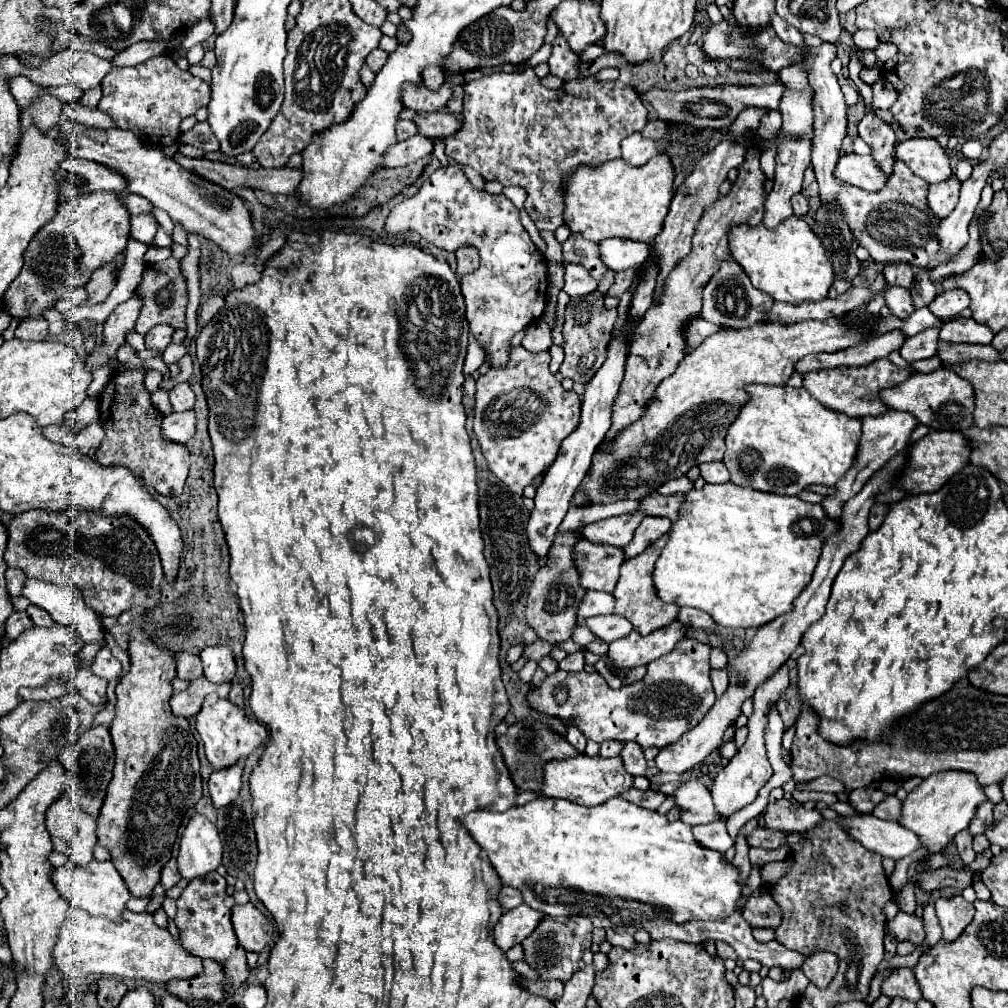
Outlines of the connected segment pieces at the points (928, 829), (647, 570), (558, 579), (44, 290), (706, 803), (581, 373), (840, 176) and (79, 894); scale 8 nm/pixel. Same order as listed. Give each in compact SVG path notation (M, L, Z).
M937 772L907 794L901 804L901 816L897 822L907 830L913 830L919 836L921 846L927 848L929 854L939 854L947 848L949 842L953 842L957 832L969 826L977 806L983 800L987 800L987 796L983 794L975 776L971 776L969 772Z
M663 536L661 540L651 544L651 548L647 548L639 556L635 556L631 560L625 560L623 562L623 572L621 572L619 582L615 586L615 592L613 592L613 596L615 596L615 612L613 614L627 618L633 624L633 630L639 632L641 636L647 636L653 630L671 624L675 620L675 616L677 616L677 610L679 610L679 606L675 606L675 604L661 602L655 596L655 586L651 582L651 574L653 574L655 562L657 562L663 546L665 546L665 540L667 540L667 536Z
M559 532L551 544L551 550L545 558L545 564L539 568L527 596L525 618L535 634L551 644L569 640L571 630L577 624L577 606L585 596L585 588L579 586L579 574L573 566L573 546L581 538L581 532Z
M91 192L63 202L55 218L43 226L25 250L25 264L5 292L5 312L17 320L41 318L63 294L75 286L85 286L91 274L115 260L129 240L129 212L115 192Z
M683 780L683 784L679 784L679 788L669 796L675 798L675 806L681 810L683 824L695 826L719 818L715 814L711 792L697 780Z
M595 290L587 296L571 298L565 308L565 324L563 324L565 362L561 364L559 372L565 378L571 378L573 382L587 384L605 362L605 348L607 348L607 340L611 338L611 332L615 328L615 322L617 322L617 308L607 310L603 306L603 298L601 298L599 290Z
M853 152L843 154L835 166L833 176L837 180L843 180L851 186L859 186L869 192L877 192L885 186L887 176L883 170L875 164L871 156L857 156Z
M67 860L67 864L53 868L51 872L53 876L53 886L55 890L71 904L77 908L83 908L87 914L91 916L107 916L111 920L121 920L121 912L125 910L125 902L131 898L123 878L119 876L119 872L115 870L111 860L105 862L97 862L93 860L87 866L75 864L73 860Z

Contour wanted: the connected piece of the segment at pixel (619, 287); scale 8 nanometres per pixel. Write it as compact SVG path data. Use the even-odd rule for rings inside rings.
M635 270L615 272L615 282L613 282L613 286L609 288L609 294L617 294L617 296L621 296L623 292L627 292L627 290L631 288L633 278L635 278Z

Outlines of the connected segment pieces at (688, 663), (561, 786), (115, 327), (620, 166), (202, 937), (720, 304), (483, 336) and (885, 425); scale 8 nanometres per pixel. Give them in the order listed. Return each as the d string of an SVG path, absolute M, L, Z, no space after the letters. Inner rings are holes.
M683 638L667 656L661 656L647 666L643 680L621 686L619 690L609 688L605 678L597 672L565 672L559 668L539 686L533 686L525 698L527 704L541 714L573 722L587 740L599 744L605 740L637 742L643 750L651 746L665 748L695 728L717 700L709 680L709 652L711 648L707 644L701 644L695 638ZM563 682L569 686L569 700L559 706L553 698L553 688Z
M587 754L573 756L573 758L563 758L563 760L551 760L549 764L543 766L543 784L537 794L549 796L549 798L565 798L581 806L597 806L603 804L605 800L619 796L621 792L633 788L631 784L631 774L625 772L621 758L589 758Z
M133 296L127 302L119 304L109 314L109 318L105 320L105 330L103 330L105 344L97 346L95 352L91 356L87 356L87 360L85 360L85 364L87 364L89 370L93 370L97 364L103 364L103 366L109 364L109 356L115 356L117 354L119 346L125 344L125 334L129 330L133 330L141 306L143 306L141 300L137 296Z
M655 156L647 166L629 166L617 158L601 166L577 166L575 172L565 178L563 190L563 224L573 234L581 234L587 240L599 242L605 238L629 238L651 244L663 228L663 220L669 212L673 198L671 160L667 156Z
M211 872L207 876L195 878L189 882L189 886L183 890L183 894L177 900L177 914L175 924L179 928L179 940L185 950L191 950L191 956L199 958L211 958L225 968L225 1000L235 994L235 990L247 980L249 968L245 962L245 950L239 948L239 942L233 932L231 924L231 908L235 906L235 900L225 892L227 884L225 878L217 872Z
M727 258L723 266L711 276L711 280L703 288L701 316L713 324L721 324L729 328L743 328L743 326L753 326L761 322L771 306L773 306L771 296L765 296L765 292L759 292L757 288L753 288L743 268L733 258Z
M459 164L435 170L415 196L399 202L385 222L387 232L413 230L427 242L447 252L463 246L481 250L481 266L461 278L461 294L467 306L467 322L481 348L489 354L491 366L503 368L509 360L511 338L527 324L541 318L547 302L547 262L535 248L519 222L519 210L503 194L477 190Z
M889 410L883 416L865 416L861 418L861 442L859 442L859 452L855 454L855 464L851 468L851 472L847 472L847 476L843 476L843 480L839 480L839 484L835 486L835 492L831 496L827 496L821 504L823 504L823 512L827 512L827 516L841 516L843 504L853 498L863 484L879 470L883 468L883 464L887 464L887 460L891 460L891 456L897 456L899 452L905 450L905 444L909 442L909 434L913 432L913 428L917 426L915 416L907 414L907 412L895 412Z

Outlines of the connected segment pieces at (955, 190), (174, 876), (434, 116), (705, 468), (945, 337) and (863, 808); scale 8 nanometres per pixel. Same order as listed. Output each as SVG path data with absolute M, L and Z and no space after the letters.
M951 176L947 182L929 186L927 204L931 206L931 212L937 218L947 216L955 208L957 200L959 200L959 188L961 188L961 182L957 180L957 176Z
M171 858L171 860L165 864L165 868L161 870L161 884L163 884L163 888L171 888L171 886L175 886L179 880L181 880L181 876L179 876L179 870L177 870L177 862Z
M417 112L413 122L417 124L417 132L427 138L449 136L461 126L461 122L453 114L445 112Z
M707 462L707 464L701 464L699 468L701 468L701 476L705 478L705 482L723 484L729 480L729 472L723 462Z
M955 318L947 320L939 332L943 342L965 342L965 344L991 344L993 332L983 324L977 324L973 318Z
M863 788L863 790L853 790L849 792L849 804L861 812L861 814L869 814L873 810L873 806L877 802L881 802L885 798L885 794L881 790L869 790L869 788Z

